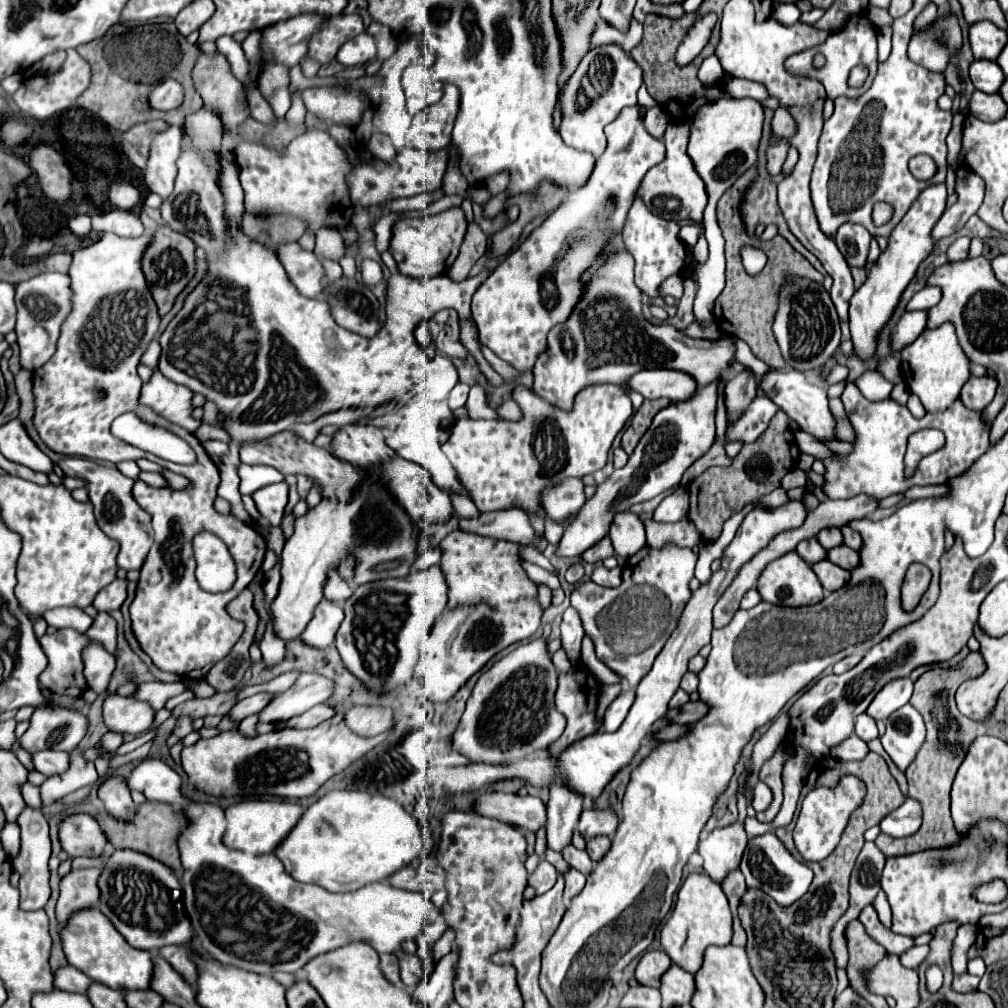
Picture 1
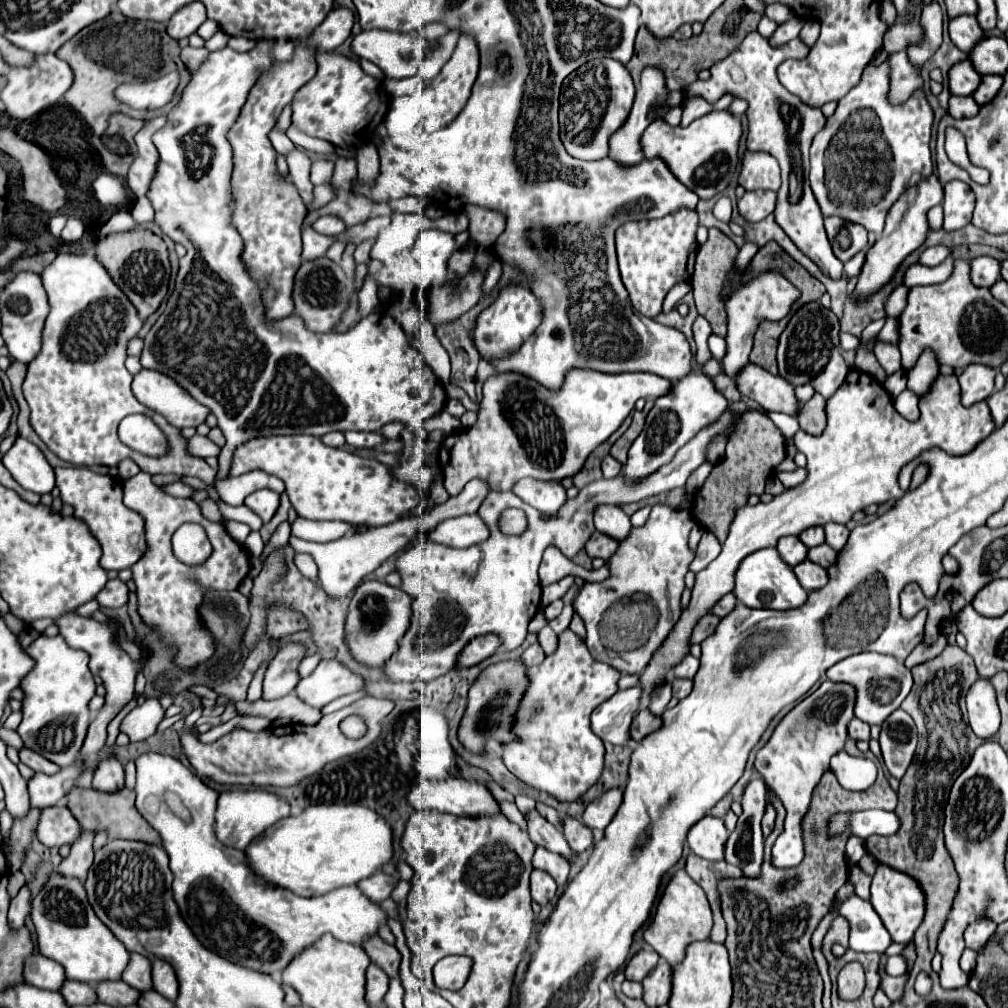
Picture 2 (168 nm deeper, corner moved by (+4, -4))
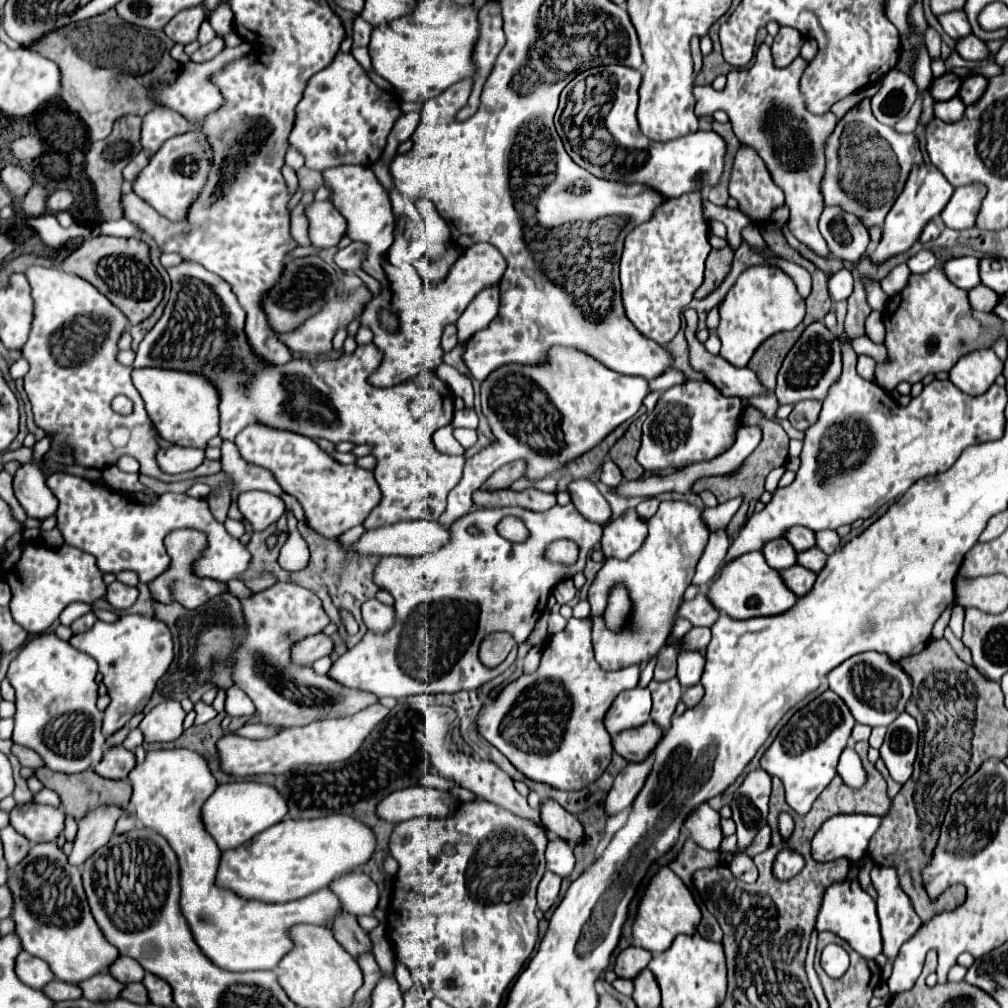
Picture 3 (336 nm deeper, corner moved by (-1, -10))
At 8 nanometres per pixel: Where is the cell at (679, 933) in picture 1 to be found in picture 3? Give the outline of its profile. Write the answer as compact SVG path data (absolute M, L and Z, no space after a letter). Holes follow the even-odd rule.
M660 867L658 873L648 881L640 899L638 913L632 925L632 937L640 947L652 953L662 953L666 951L666 947L670 947L670 941L674 941L676 935L692 935L700 923L700 917L700 909L688 887L668 867Z

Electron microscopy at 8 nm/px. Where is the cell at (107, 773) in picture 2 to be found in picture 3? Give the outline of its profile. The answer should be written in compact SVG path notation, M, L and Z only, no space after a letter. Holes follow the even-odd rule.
M116 745L116 747L108 747L104 751L104 757L94 767L94 771L108 779L126 779L134 765L136 765L134 753L124 749L122 745Z

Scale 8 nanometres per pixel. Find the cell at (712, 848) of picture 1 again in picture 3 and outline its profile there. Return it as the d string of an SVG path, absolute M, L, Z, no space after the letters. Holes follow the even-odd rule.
M708 803L698 805L690 817L686 817L684 827L690 831L692 839L710 851L718 851L720 849L720 841L722 841L722 831L720 831L720 815L718 811L714 811Z

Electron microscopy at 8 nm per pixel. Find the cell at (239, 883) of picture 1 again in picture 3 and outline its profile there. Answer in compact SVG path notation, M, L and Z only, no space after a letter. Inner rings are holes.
M152 749L146 753L144 763L138 763L128 779L132 783L130 807L136 811L144 827L160 833L180 861L180 909L188 921L200 951L220 969L226 971L254 971L274 969L282 955L290 951L286 929L294 923L314 923L326 927L340 911L338 897L328 889L320 889L290 903L262 903L246 901L238 895L216 887L216 869L220 849L206 835L200 821L202 803L214 793L218 785L202 755L190 749Z

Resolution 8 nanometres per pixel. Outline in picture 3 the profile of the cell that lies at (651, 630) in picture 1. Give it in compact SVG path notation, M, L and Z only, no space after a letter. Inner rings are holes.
M662 501L656 515L650 519L650 533L644 545L626 561L606 559L598 577L592 581L588 591L588 601L592 607L592 637L596 661L606 671L618 671L634 663L646 663L656 657L664 647L670 627L674 625L674 611L682 603L686 587L692 583L698 559L708 543L708 527L702 521L702 509L686 501ZM624 581L632 597L632 623L628 623L620 633L612 633L604 627L604 609L608 589Z

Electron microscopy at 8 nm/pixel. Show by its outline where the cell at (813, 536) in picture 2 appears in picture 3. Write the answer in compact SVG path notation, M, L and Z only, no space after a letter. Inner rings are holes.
M790 527L786 529L784 537L790 541L790 545L796 549L796 551L806 551L814 545L814 531L806 529L806 527Z

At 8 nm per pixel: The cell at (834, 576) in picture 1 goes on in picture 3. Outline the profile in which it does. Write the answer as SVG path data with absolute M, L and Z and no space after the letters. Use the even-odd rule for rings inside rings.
M792 565L792 567L782 569L778 573L782 575L784 585L790 587L790 591L794 591L796 597L806 595L810 591L810 587L814 585L814 581L816 581L816 573L806 571L804 567L798 567L798 565Z

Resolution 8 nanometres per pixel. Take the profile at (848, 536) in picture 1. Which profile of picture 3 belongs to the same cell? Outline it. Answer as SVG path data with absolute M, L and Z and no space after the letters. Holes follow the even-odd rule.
M816 531L816 547L826 555L832 555L840 547L840 537L836 531Z

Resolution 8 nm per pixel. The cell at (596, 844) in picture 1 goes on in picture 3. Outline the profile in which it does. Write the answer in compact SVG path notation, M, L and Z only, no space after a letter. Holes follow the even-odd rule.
M546 799L540 805L540 821L548 831L552 831L554 835L558 835L570 843L580 843L584 839L580 821L554 799Z

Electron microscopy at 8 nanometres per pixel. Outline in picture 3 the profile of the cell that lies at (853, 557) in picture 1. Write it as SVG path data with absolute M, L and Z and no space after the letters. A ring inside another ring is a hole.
M818 547L806 549L806 551L802 551L802 553L796 555L796 563L802 565L802 567L806 567L806 569L810 569L810 571L814 571L814 573L820 573L822 571L826 559L828 557L822 555L822 551L818 551Z

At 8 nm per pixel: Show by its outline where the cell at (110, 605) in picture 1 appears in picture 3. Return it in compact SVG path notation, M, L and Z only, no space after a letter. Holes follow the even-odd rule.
M114 581L114 583L108 585L106 599L116 611L124 611L124 609L132 607L136 597L138 597L138 589L136 587L128 587L128 585L120 583L120 581Z

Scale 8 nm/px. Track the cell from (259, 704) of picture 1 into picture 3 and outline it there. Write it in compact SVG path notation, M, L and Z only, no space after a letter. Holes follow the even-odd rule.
M318 633L318 635L312 635L310 639L304 639L302 643L294 645L294 661L304 663L304 665L312 665L316 659L330 655L332 651L334 651L332 637Z

